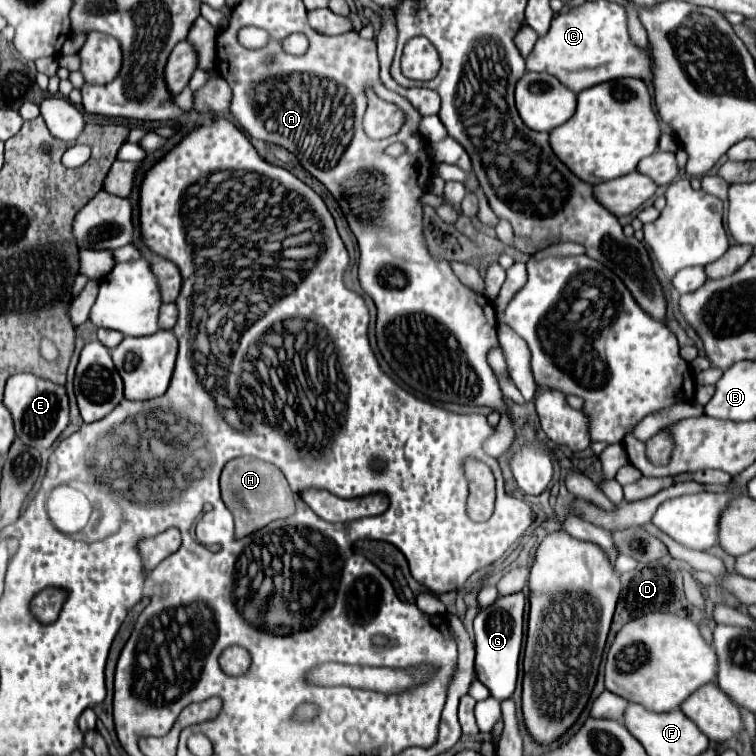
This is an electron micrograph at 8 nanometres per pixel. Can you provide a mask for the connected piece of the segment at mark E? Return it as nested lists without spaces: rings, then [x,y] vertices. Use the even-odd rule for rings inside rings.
[[[17,373],[15,377],[9,377],[3,403],[13,415],[17,437],[29,447],[49,449],[69,425],[69,399],[65,387],[49,379],[41,379],[33,373]]]

